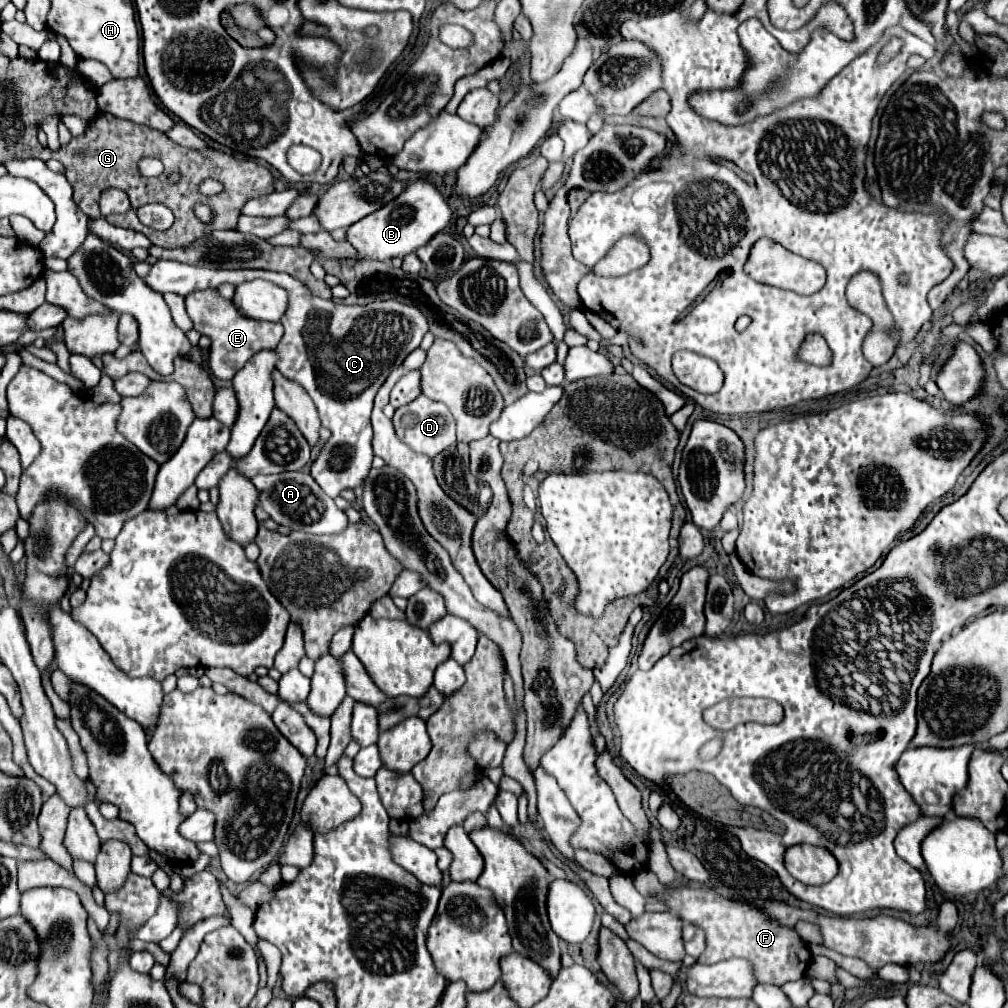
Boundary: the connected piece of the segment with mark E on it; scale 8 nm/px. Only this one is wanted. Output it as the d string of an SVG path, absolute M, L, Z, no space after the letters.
M217 288L191 292L189 296L185 296L185 306L187 306L189 318L193 320L193 328L199 334L205 334L211 338L209 372L213 378L219 378L219 380L233 380L237 370L241 370L241 366L245 366L245 362L253 354L265 348L275 348L283 338L283 326L279 322L273 324L273 322L253 320L253 318L239 314L233 300L221 298Z

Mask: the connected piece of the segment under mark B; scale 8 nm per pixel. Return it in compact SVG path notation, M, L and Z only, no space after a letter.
M415 180L393 202L349 226L347 240L359 250L361 256L371 260L391 260L395 256L403 258L427 244L437 232L445 230L451 216L453 212L437 186L429 180Z

